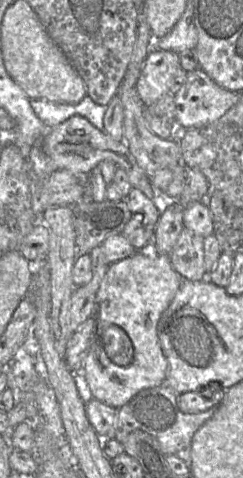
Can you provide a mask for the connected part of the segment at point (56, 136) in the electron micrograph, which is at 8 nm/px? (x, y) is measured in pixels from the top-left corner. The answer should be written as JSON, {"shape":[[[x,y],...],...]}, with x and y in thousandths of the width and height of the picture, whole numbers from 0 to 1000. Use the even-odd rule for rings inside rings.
{"shape":[[[296,243],[259,257],[198,268],[177,289],[173,305],[181,318],[218,335],[243,356],[280,356],[309,364],[366,364],[420,337],[453,335],[514,358],[543,393],[572,395],[626,418],[646,406],[663,406],[621,385],[514,299],[473,295],[436,276],[403,272],[337,243]]]}

